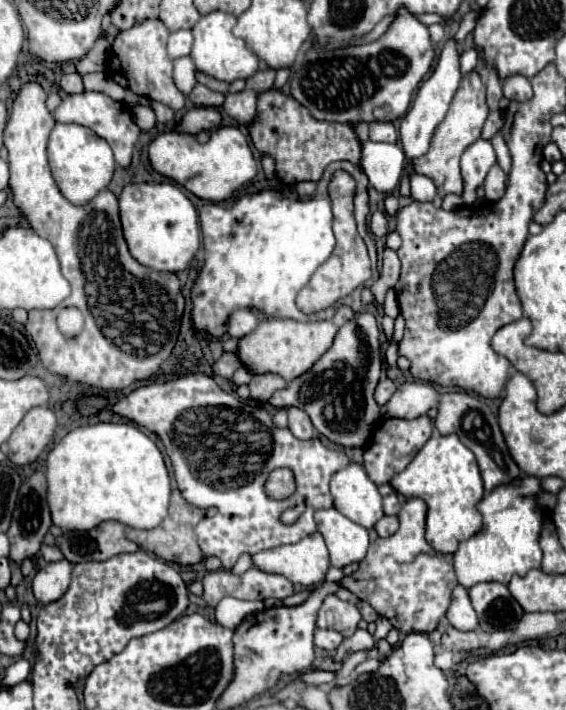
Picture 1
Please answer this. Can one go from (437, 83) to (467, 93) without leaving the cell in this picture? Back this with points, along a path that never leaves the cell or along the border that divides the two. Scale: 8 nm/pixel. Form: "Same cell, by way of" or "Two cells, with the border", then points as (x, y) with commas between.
Two cells, with the border (415, 160), (429, 152), (433, 133), (435, 133), (435, 129), (445, 119), (451, 101), (459, 88), (462, 75)

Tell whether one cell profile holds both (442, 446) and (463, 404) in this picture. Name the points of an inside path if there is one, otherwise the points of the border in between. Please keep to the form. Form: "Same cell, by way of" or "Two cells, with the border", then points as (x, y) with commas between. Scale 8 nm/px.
Two cells, with the border (436, 433), (444, 436), (457, 435), (461, 443), (473, 452), (486, 492)

